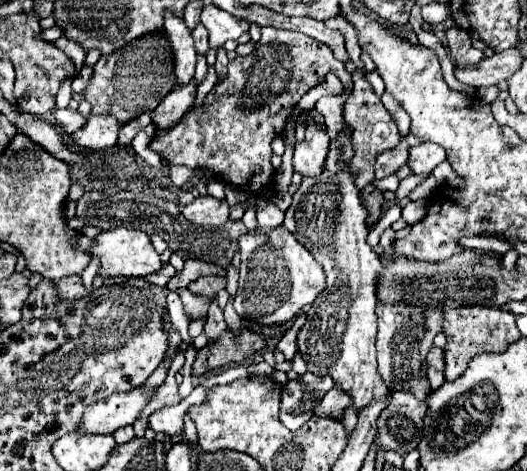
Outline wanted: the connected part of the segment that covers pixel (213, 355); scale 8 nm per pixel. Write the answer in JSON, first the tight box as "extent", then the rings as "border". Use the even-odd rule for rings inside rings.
{"extent":[192,329,266,375],"border":[[[244,329],[240,335],[226,331],[214,345],[208,345],[206,349],[200,349],[196,353],[196,361],[192,365],[194,375],[202,375],[208,371],[216,371],[228,363],[244,363],[254,353],[262,351],[266,341],[248,329]]]}

